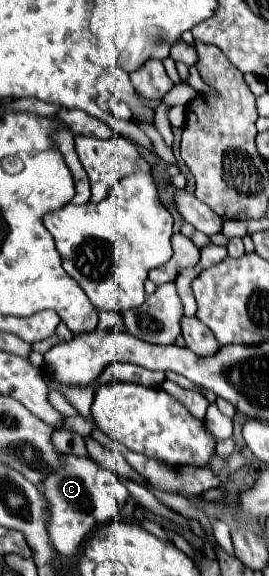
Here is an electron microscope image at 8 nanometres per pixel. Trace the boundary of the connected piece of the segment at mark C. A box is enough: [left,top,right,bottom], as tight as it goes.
[40,455,130,559]

